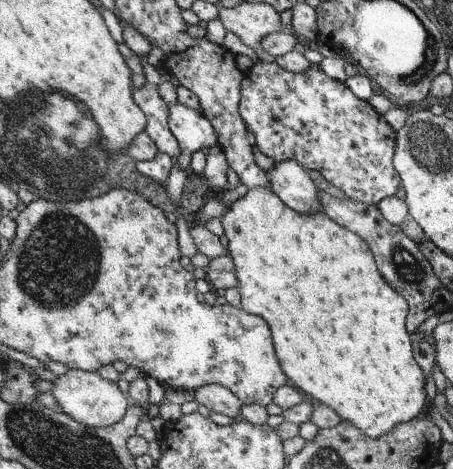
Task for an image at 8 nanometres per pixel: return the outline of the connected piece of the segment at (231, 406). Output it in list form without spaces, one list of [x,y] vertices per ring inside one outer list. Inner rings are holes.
[[[212,383],[196,389],[194,393],[199,404],[206,406],[210,411],[221,412],[234,420],[241,418],[240,412],[243,403],[226,387]]]

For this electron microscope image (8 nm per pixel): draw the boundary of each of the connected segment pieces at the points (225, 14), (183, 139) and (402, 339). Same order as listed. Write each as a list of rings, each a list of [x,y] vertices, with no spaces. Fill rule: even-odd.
[[[246,1],[233,8],[225,8],[222,5],[219,19],[227,32],[233,32],[244,44],[256,50],[260,61],[275,61],[276,57],[262,50],[260,46],[262,38],[284,29],[280,23],[280,13],[272,5]]]
[[[182,103],[169,106],[169,129],[179,142],[177,162],[180,169],[189,171],[192,155],[197,150],[209,150],[218,144],[217,132],[200,110]]]
[[[259,186],[247,190],[247,193],[228,206],[220,218],[224,228],[228,250],[232,257],[231,269],[238,279],[238,290],[241,296],[241,306],[249,313],[261,316],[271,328],[275,353],[281,369],[286,373],[288,383],[300,389],[302,394],[313,398],[315,403],[328,405],[334,409],[342,421],[351,422],[366,436],[376,438],[390,432],[396,425],[408,422],[413,418],[422,416],[426,406],[426,392],[424,384],[426,378],[422,369],[412,355],[412,344],[406,328],[409,304],[406,299],[396,292],[381,275],[374,255],[365,240],[354,234],[350,229],[339,225],[330,219],[324,211],[314,211],[313,214],[301,215],[299,212],[286,206],[270,187]]]

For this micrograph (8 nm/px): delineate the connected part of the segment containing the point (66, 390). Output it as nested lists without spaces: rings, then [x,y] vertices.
[[[68,369],[65,375],[58,375],[50,391],[62,413],[71,416],[76,422],[87,427],[109,427],[117,423],[127,411],[127,396],[118,388],[118,383],[102,378],[98,371]]]

